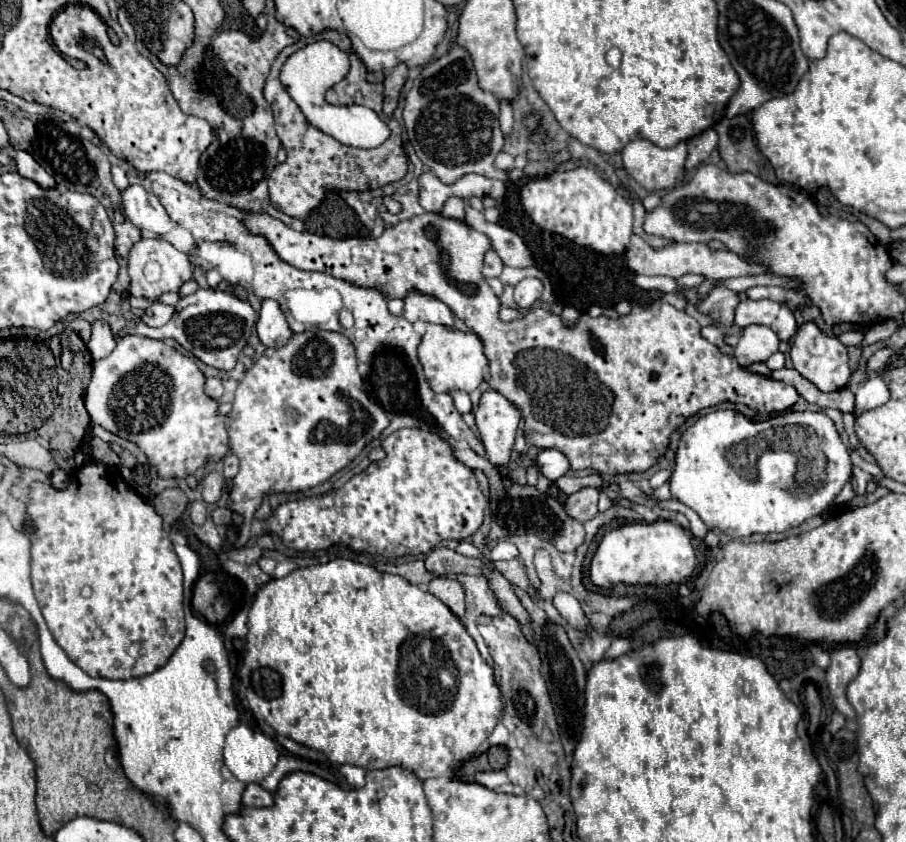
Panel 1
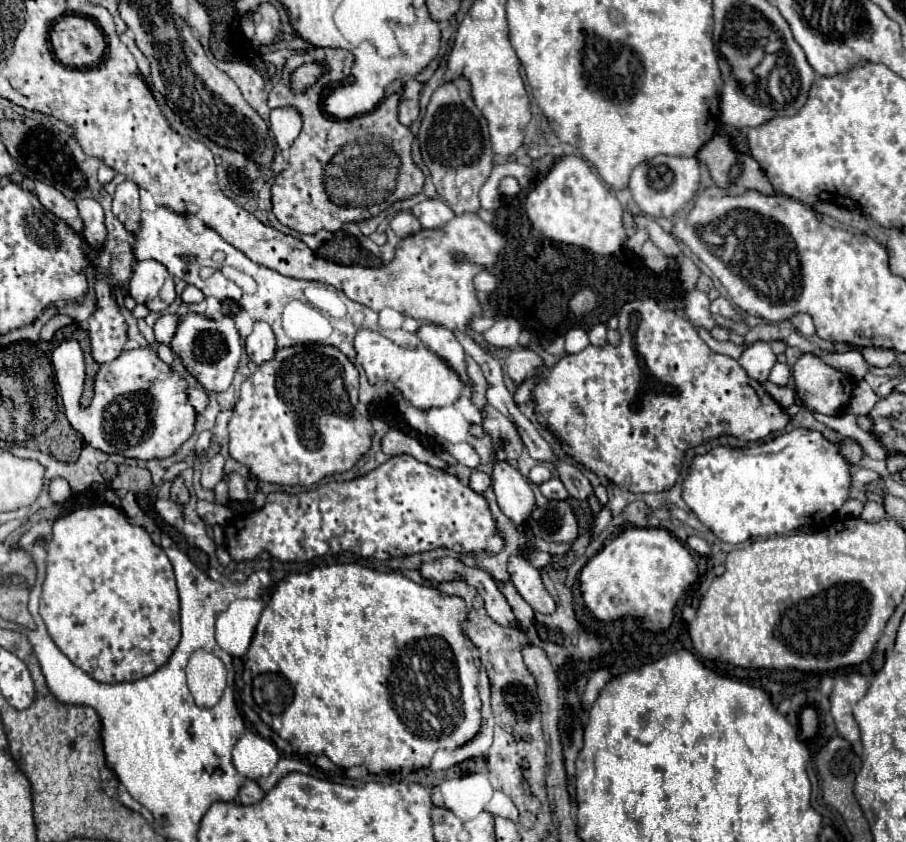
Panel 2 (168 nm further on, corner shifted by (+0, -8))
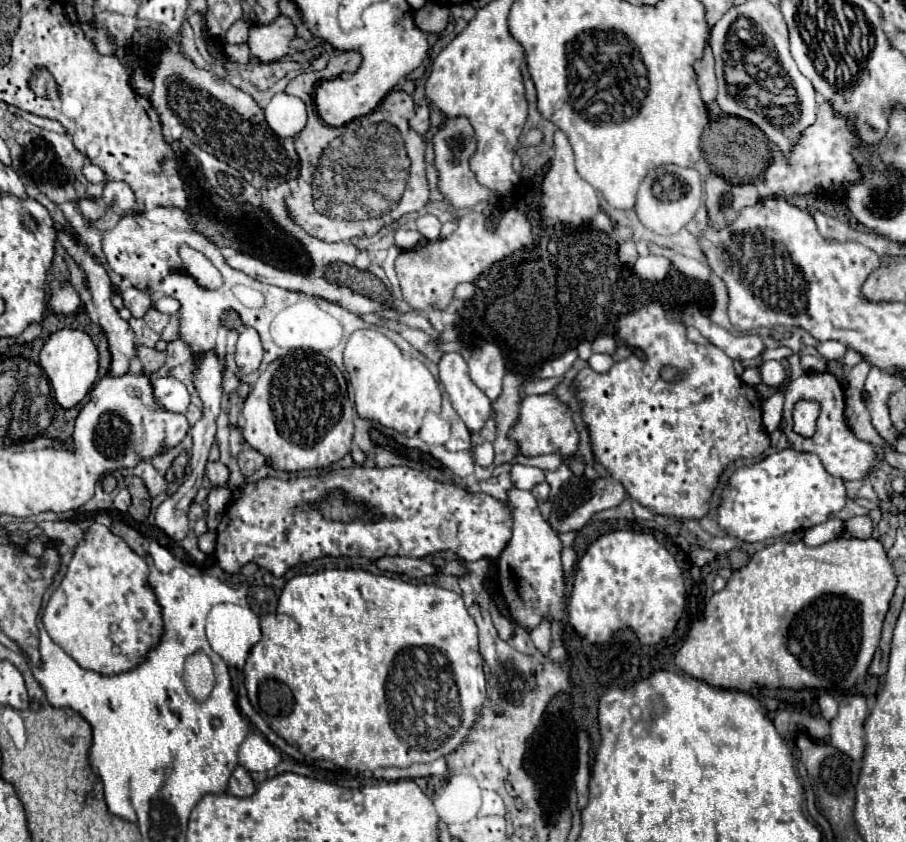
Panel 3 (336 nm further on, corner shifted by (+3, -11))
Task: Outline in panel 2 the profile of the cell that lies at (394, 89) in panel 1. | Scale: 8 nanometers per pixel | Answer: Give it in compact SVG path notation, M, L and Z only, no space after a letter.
M407 80L405 90L401 94L401 104L399 104L399 120L405 126L411 126L419 118L419 94L423 90L423 82L419 80Z

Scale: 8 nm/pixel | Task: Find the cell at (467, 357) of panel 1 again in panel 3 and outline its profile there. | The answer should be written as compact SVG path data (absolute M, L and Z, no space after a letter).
M376 325L354 331L344 349L344 367L348 371L350 385L354 387L356 409L360 417L370 417L384 427L396 429L398 433L414 435L420 429L428 409L436 413L440 411L442 391L437 381L438 376L434 375L437 365L403 337L402 342L404 345L400 347L400 343L376 329Z

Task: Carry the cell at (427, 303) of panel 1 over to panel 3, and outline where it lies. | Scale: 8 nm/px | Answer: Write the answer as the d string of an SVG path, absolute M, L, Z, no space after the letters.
M444 353L438 361L438 371L442 385L450 395L452 407L464 419L466 427L470 431L482 429L490 415L492 403L486 399L486 395L482 395L482 391L478 391L478 387L474 387L466 361L460 357L460 353Z

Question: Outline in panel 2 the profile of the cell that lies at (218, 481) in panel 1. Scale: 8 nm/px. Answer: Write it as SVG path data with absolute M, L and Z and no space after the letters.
M221 454L211 456L205 464L203 464L203 474L201 474L201 484L203 488L213 490L215 484L223 478L223 466L225 466L225 458Z

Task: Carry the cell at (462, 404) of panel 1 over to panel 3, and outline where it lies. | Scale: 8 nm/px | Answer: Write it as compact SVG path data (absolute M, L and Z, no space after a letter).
M482 441L480 445L476 445L476 449L474 449L474 459L476 459L476 463L482 465L482 467L492 465L492 461L494 461L494 447L492 447L492 443L490 443L490 441Z

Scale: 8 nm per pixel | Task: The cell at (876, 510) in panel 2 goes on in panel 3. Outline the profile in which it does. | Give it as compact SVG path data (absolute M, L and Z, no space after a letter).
M858 515L858 517L852 517L844 523L844 531L850 535L850 537L860 537L860 539L866 539L872 535L874 531L874 521L870 519L870 515Z

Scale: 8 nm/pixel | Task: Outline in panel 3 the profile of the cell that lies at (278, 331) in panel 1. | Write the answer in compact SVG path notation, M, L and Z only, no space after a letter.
M252 327L242 329L240 339L236 343L236 365L242 373L254 373L262 363L262 343L258 331Z

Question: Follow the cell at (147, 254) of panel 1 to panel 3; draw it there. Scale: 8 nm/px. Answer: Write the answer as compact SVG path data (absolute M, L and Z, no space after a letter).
M130 287L122 291L122 299L124 299L124 307L128 307L134 317L144 317L152 307L152 293L142 291L138 287Z

